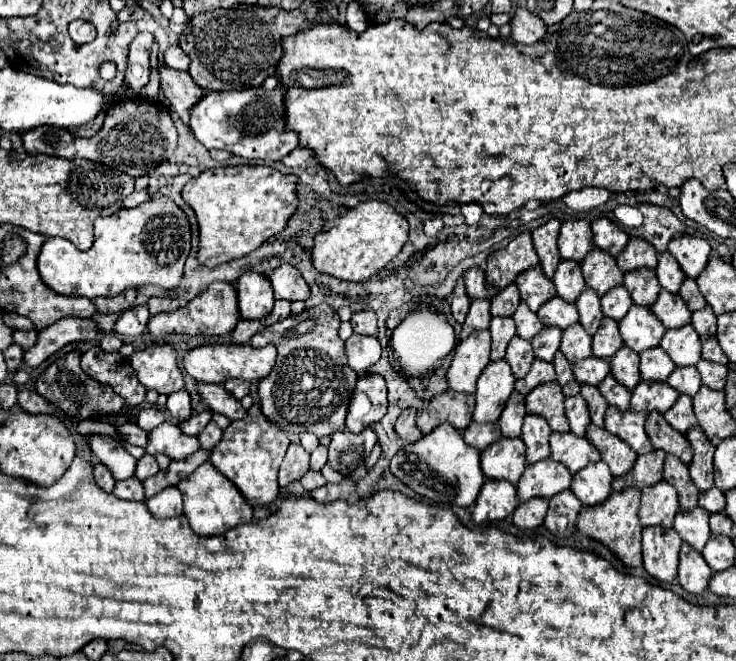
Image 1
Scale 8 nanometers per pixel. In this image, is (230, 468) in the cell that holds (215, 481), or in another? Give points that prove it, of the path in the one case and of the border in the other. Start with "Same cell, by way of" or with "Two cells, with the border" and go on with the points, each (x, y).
Two cells, with the border (208, 461), (225, 478), (231, 480), (241, 491), (241, 494), (245, 496), (247, 502), (254, 507)

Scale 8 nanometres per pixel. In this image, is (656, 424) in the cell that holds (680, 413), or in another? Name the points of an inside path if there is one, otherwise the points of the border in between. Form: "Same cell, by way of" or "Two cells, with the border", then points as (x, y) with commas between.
Two cells, with the border (664, 414), (665, 420), (676, 431), (685, 435)

